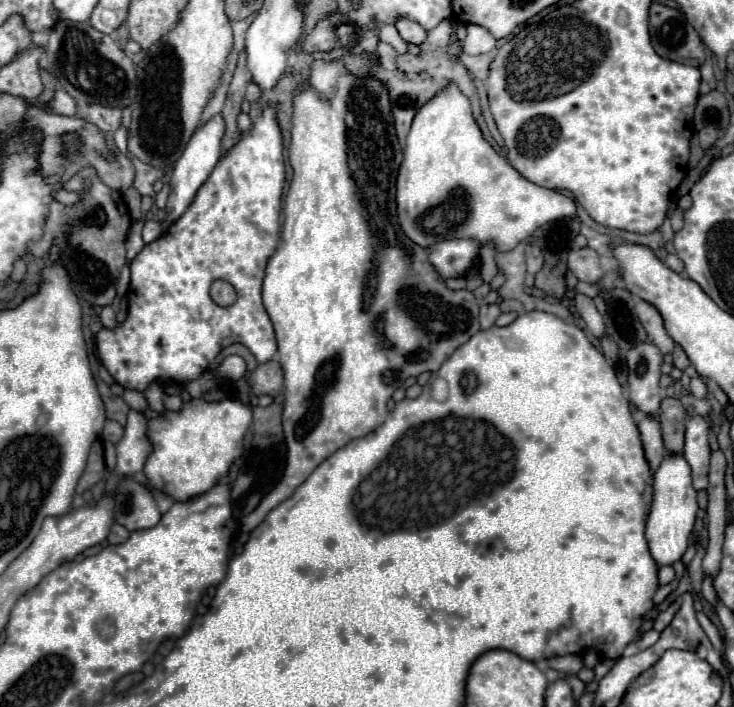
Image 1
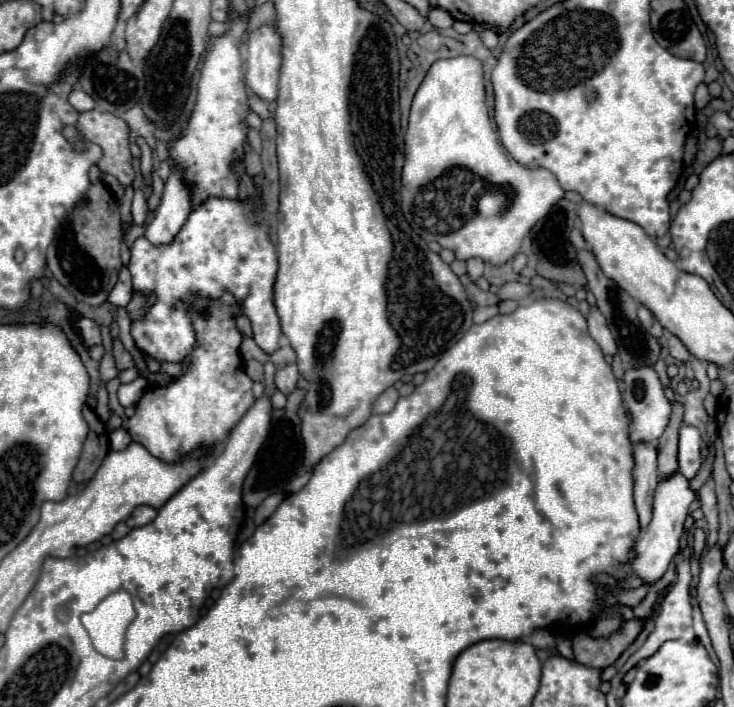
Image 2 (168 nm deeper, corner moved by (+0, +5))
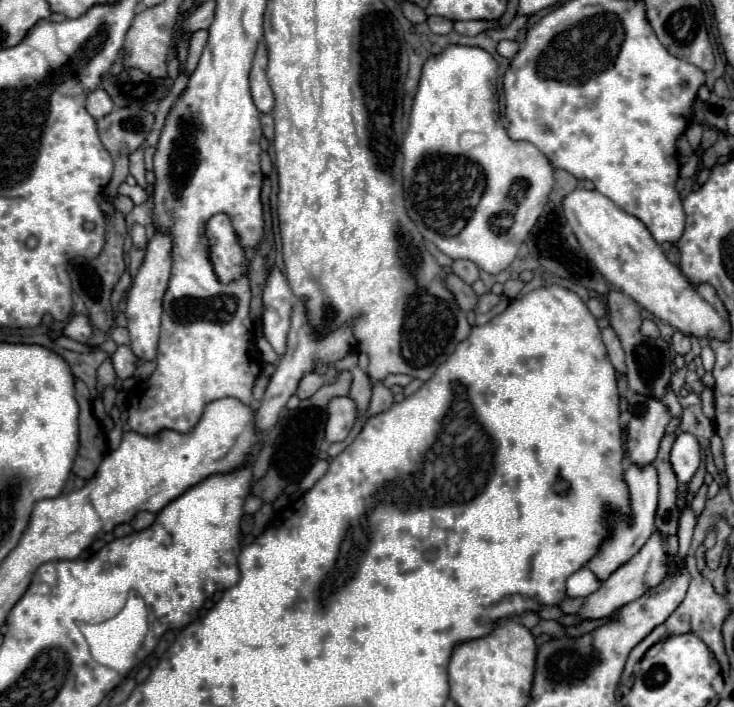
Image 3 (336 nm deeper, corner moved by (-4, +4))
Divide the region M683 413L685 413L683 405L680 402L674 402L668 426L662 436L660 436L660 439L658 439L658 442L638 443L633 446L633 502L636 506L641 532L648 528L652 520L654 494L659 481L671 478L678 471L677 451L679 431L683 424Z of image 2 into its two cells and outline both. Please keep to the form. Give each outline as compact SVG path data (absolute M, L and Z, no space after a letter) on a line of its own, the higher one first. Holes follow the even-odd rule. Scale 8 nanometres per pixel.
M680 402L672 404L671 417L657 444L657 470L659 479L669 479L678 471L677 451L679 431L683 424L685 409Z
M657 444L634 445L633 458L633 502L636 506L640 530L643 532L652 520L654 494L661 481L657 470Z

